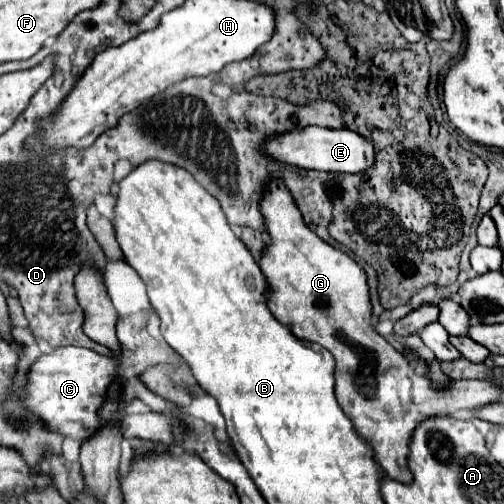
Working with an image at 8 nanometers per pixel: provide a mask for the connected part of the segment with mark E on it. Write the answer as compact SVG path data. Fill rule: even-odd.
M306 127L286 131L284 135L270 137L266 143L266 153L278 161L290 163L300 169L316 169L328 173L362 173L372 167L376 159L376 151L372 147L372 139L364 139L362 135L350 129L322 129L322 127Z

